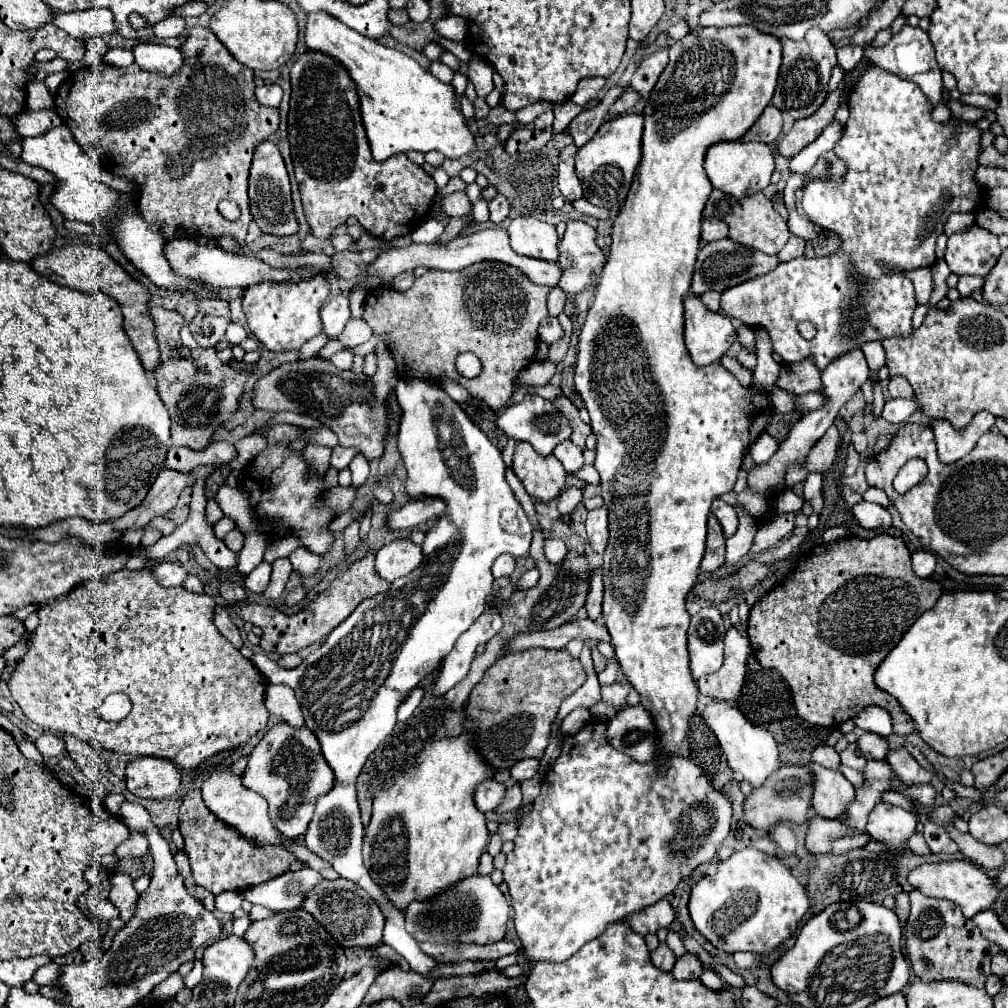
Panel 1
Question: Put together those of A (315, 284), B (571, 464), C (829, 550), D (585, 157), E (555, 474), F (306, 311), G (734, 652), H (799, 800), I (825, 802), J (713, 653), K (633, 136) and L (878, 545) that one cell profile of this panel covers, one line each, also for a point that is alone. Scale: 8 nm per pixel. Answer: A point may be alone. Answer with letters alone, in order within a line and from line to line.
A F
B
C L
D K
E
G
H
I
J

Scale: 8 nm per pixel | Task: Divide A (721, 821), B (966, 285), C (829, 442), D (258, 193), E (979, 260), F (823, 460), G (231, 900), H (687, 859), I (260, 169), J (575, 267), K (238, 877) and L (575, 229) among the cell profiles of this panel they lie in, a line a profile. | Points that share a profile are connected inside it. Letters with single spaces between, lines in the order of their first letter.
A H
B
C F
D I
E
G
J L
K

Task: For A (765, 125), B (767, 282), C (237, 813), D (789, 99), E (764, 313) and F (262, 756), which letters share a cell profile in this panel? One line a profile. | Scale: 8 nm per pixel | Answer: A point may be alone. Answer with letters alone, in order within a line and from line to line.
A
B E
C
D
F

